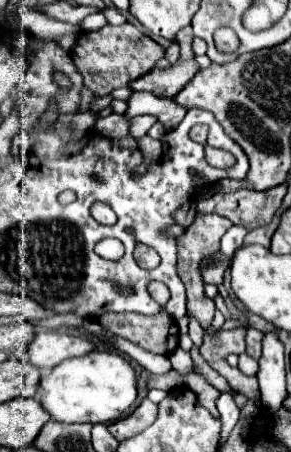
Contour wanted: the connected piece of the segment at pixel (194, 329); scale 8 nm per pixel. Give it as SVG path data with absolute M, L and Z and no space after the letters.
M187 314L187 318L189 318L189 338L191 338L193 344L199 348L201 342L203 342L203 330L201 330L197 318L193 318L191 314Z

